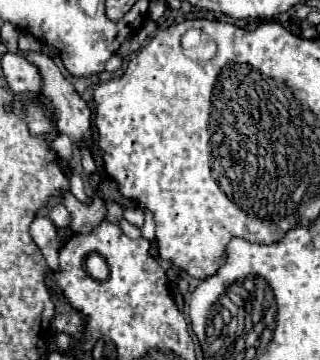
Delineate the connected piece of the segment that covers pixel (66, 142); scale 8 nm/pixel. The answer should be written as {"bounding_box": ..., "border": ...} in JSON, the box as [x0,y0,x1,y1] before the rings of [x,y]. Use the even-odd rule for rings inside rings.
{"bounding_box":[49,134,74,160],"border":[[[57,134],[55,140],[49,140],[49,148],[55,150],[55,154],[63,160],[69,160],[74,150],[71,138],[65,134]]]}

